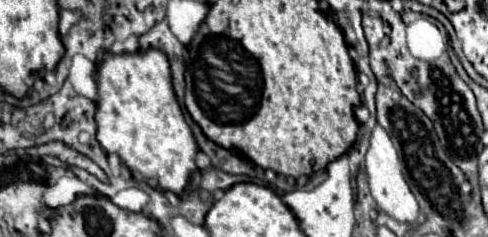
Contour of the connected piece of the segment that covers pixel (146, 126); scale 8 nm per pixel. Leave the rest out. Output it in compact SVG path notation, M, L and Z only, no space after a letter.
M137 50L133 54L105 54L97 62L97 140L107 154L117 154L129 170L137 170L145 180L153 178L161 190L185 194L191 174L197 170L195 154L197 144L183 110L171 86L171 68L161 50Z

